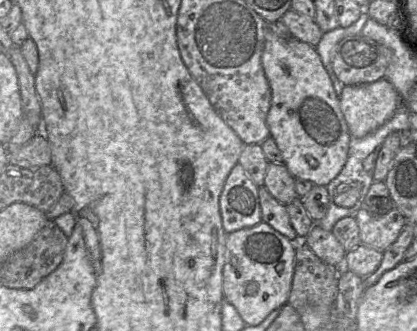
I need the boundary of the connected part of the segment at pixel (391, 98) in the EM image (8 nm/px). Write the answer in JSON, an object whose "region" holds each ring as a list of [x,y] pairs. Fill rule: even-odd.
{"region":[[[387,79],[357,85],[345,85],[339,96],[340,109],[351,136],[361,138],[386,123],[400,105],[400,95]]]}

